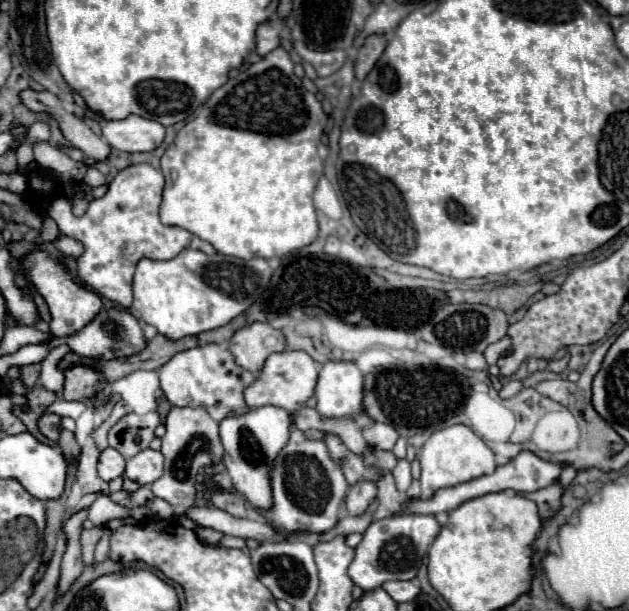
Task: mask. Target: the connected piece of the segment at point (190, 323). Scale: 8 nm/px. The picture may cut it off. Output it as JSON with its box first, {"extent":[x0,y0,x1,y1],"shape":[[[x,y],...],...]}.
{"extent":[130,249,272,339],"shape":[[[184,249],[170,261],[154,261],[154,259],[140,259],[136,265],[136,275],[132,281],[134,289],[134,303],[130,307],[142,321],[154,325],[162,335],[168,339],[182,339],[186,335],[198,335],[202,331],[216,329],[220,325],[230,323],[234,317],[244,313],[270,285],[272,269],[268,259],[238,259],[230,255],[206,255],[202,251]]]}

